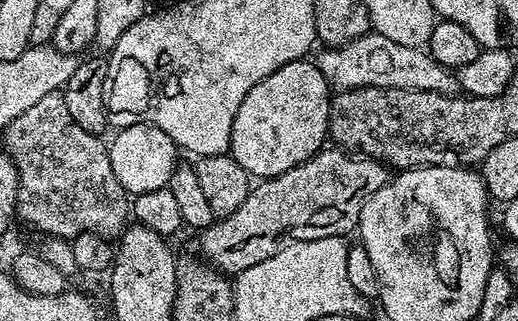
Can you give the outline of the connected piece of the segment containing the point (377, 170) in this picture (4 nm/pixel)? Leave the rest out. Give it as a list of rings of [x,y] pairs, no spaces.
[[[324,147],[305,163],[276,177],[260,180],[252,188],[245,203],[241,203],[241,207],[233,211],[233,215],[215,219],[210,226],[203,229],[198,234],[199,249],[203,252],[200,253],[202,260],[224,275],[238,275],[241,271],[269,259],[269,255],[277,255],[277,251],[295,241],[329,239],[343,237],[348,235],[347,233],[354,234],[367,197],[385,187],[388,180],[389,169],[383,162],[374,161],[372,157],[352,155],[338,147]]]

